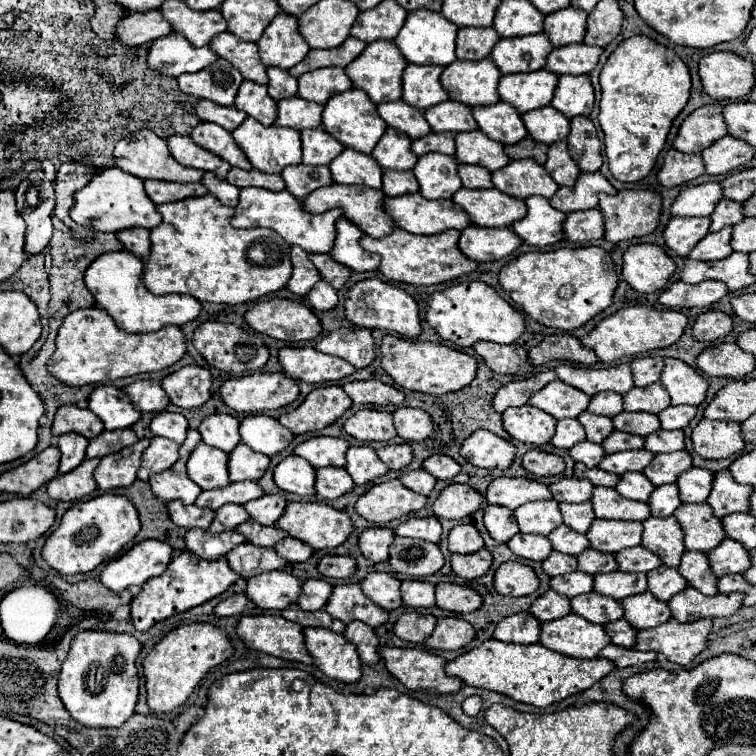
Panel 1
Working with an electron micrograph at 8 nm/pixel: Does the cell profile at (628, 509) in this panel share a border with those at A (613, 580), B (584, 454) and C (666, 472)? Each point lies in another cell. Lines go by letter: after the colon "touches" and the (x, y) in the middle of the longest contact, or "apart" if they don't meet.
A: apart
B: apart
C: apart

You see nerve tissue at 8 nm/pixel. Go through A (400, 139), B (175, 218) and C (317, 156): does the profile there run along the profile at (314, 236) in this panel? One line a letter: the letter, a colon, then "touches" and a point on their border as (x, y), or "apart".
A: apart
B: touches (259, 226)
C: apart

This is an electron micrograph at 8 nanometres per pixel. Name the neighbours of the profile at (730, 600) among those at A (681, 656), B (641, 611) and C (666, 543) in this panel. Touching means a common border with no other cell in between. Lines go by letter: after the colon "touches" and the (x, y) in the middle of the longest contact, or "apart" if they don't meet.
A: touches (691, 621)
B: touches (670, 609)
C: apart

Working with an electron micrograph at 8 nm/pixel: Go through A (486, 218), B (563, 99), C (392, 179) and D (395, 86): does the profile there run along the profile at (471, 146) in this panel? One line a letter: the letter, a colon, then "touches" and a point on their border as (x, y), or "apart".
A: apart
B: apart
C: apart
D: apart

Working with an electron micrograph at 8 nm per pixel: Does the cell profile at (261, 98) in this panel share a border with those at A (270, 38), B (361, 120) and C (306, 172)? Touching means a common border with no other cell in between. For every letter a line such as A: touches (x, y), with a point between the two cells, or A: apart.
A: apart
B: apart
C: apart

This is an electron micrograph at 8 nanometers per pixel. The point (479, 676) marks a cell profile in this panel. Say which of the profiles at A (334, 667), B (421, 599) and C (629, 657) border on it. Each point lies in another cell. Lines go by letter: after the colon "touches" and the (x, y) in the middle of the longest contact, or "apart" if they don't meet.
A: apart
B: apart
C: touches (609, 660)

